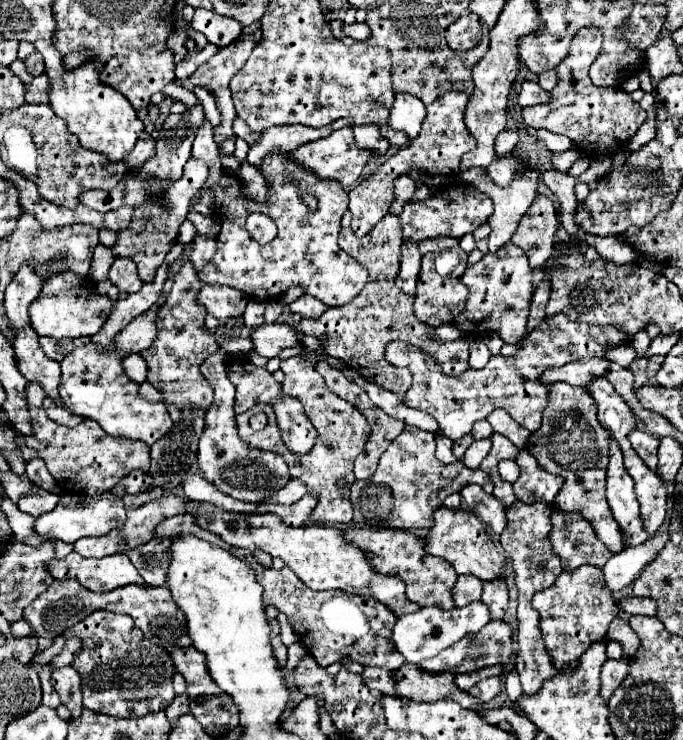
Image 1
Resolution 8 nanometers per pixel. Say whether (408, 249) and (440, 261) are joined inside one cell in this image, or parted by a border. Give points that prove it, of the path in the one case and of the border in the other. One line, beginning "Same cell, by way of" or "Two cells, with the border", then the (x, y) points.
Two cells, with the border (414, 297), (416, 294), (416, 285), (418, 284), (419, 272), (421, 271), (422, 255)

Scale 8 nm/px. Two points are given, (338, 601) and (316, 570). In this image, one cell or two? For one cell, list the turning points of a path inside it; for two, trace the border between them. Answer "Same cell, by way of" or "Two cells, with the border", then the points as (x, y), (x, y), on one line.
Two cells, with the border (286, 565), (305, 586), (313, 590), (345, 591), (351, 594), (371, 597), (382, 602), (398, 617)

